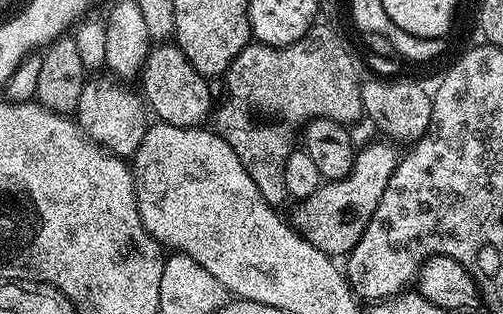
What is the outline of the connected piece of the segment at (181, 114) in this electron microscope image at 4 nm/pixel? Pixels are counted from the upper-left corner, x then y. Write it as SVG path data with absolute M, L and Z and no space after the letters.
M160 42L149 51L144 60L142 77L144 88L142 96L150 109L151 115L161 124L182 126L183 128L199 128L209 119L214 108L214 96L208 89L209 81L182 54L182 50L172 42Z

